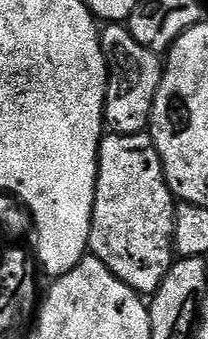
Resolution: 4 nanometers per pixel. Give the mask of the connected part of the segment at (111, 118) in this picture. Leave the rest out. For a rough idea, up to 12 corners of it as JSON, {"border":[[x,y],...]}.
{"border":[[128,25],[100,31],[105,126],[146,133],[162,59]]}

